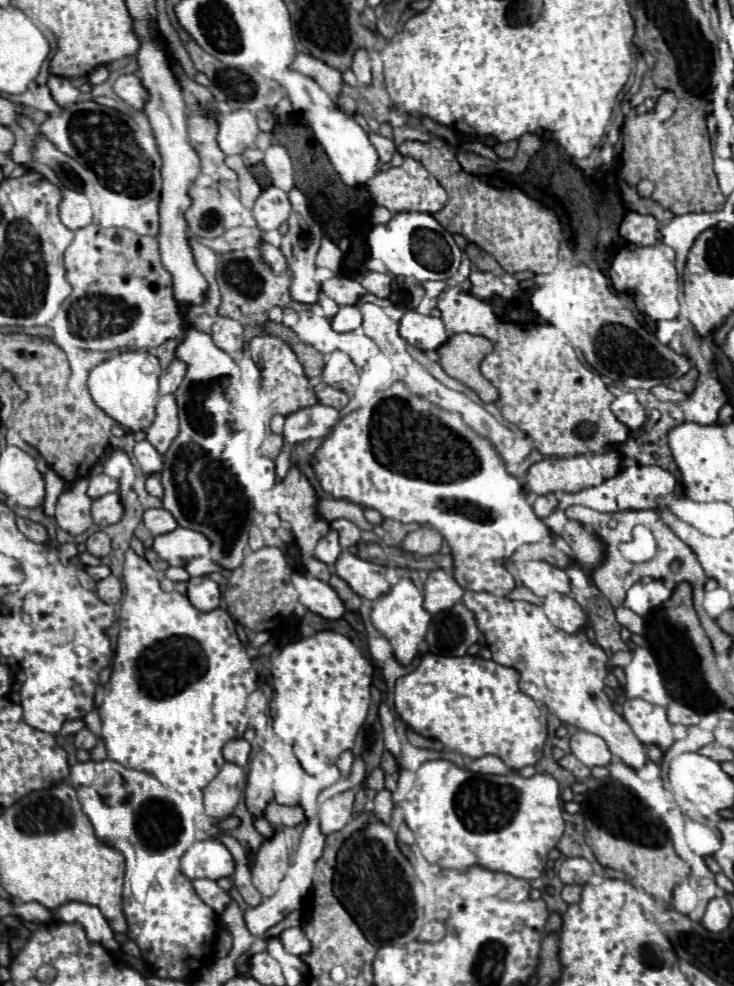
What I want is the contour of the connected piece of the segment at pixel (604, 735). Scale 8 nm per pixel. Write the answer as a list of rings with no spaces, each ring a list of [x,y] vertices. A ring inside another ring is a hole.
[[[466,592],[462,602],[474,612],[476,626],[486,638],[492,660],[520,672],[520,690],[524,694],[536,702],[544,702],[564,724],[598,734],[626,766],[638,770],[646,764],[644,744],[636,738],[628,722],[614,712],[612,702],[604,694],[608,656],[600,646],[590,644],[584,632],[560,632],[560,628],[548,622],[544,610],[530,602],[514,602],[488,592]]]

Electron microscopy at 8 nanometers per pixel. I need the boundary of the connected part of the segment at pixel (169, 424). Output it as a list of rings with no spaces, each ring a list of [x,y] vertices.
[[[166,394],[160,398],[160,404],[156,408],[156,420],[146,430],[146,436],[160,454],[164,454],[172,440],[178,436],[178,406],[174,394]]]

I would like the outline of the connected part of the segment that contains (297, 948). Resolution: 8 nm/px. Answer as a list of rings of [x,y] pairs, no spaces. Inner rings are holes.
[[[288,928],[278,938],[284,944],[284,950],[288,954],[302,956],[302,954],[308,954],[310,952],[310,940],[304,936],[304,932],[300,928]]]

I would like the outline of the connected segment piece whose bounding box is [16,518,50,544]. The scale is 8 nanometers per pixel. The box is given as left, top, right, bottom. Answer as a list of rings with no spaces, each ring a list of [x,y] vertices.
[[[18,518],[16,522],[18,522],[20,532],[22,532],[24,536],[28,536],[28,540],[40,542],[40,544],[44,544],[44,542],[50,540],[50,538],[48,538],[48,532],[46,532],[46,528],[44,528],[42,524],[32,522],[32,520],[28,520],[28,518]]]

